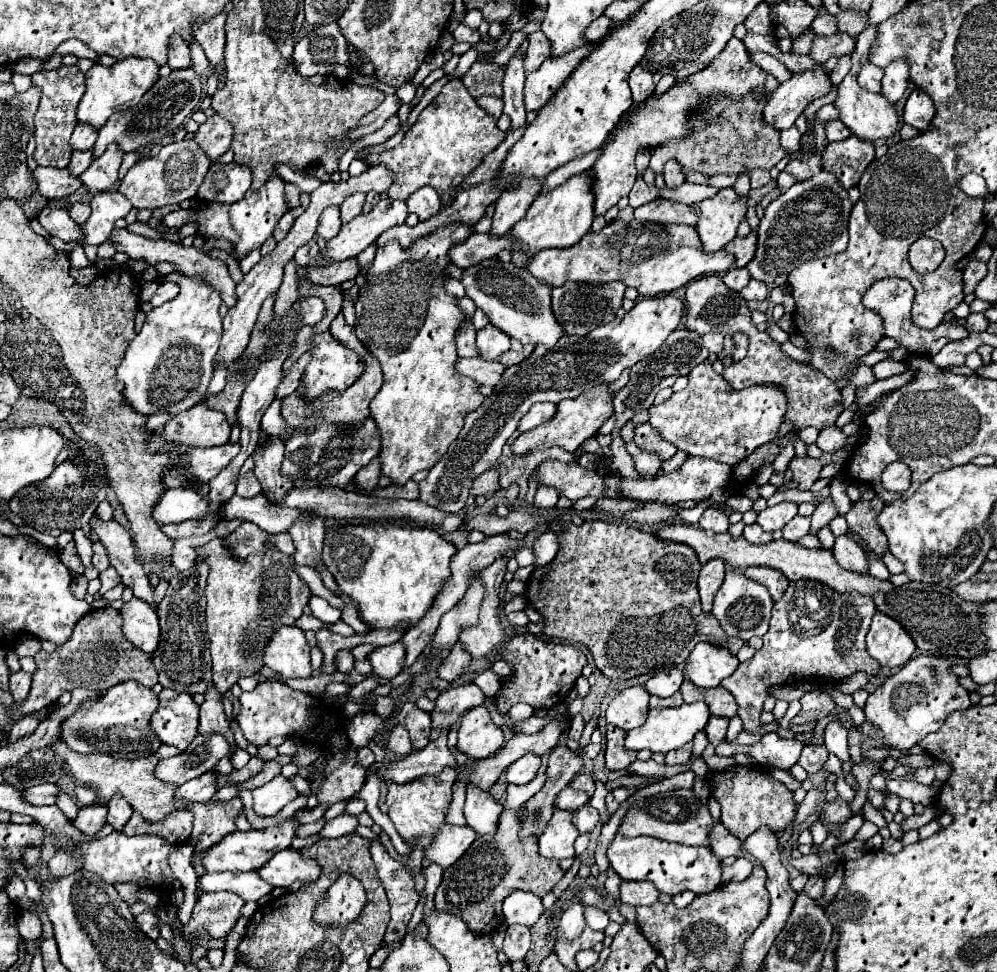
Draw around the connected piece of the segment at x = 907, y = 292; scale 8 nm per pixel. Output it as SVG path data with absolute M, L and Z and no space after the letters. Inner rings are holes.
M884 278L880 282L876 282L864 296L864 304L872 310L876 310L882 320L884 320L884 330L888 338L894 338L900 346L908 348L912 356L934 356L938 354L948 342L956 342L956 340L964 340L968 336L968 330L960 324L952 326L950 322L942 322L938 324L934 330L922 330L918 328L912 318L910 318L910 308L912 308L912 300L914 300L914 288L908 280L902 278Z

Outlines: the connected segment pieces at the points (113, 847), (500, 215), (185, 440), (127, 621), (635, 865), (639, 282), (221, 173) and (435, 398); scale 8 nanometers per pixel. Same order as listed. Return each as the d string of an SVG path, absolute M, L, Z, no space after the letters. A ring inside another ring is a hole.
M112 832L106 838L94 840L90 844L80 844L84 852L84 870L96 872L104 878L108 884L118 884L118 882L138 882L138 880L150 880L152 886L170 886L170 888L180 888L180 882L174 880L172 870L168 866L168 854L172 850L166 840L160 836L126 836L122 832Z
M526 180L522 188L510 188L510 192L504 192L500 200L496 200L496 212L492 222L492 234L502 236L506 234L522 216L526 214L526 208L530 208L532 200L540 194L544 180Z
M204 402L196 404L190 410L176 414L166 428L154 432L148 440L148 448L152 452L172 450L178 446L192 448L208 448L222 446L230 438L230 422L218 410L206 408Z
M132 598L126 602L120 610L122 614L122 632L124 636L142 652L152 654L158 646L160 640L160 626L158 626L158 616L156 610L146 604L144 600Z
M616 834L614 842L608 848L608 860L622 880L648 880L658 888L658 892L670 896L682 890L690 890L694 894L708 894L720 886L722 864L710 848L686 848L684 844L666 844L664 840L654 840L648 836L626 838L622 834Z
M616 218L600 232L588 232L570 248L546 248L530 256L528 272L552 288L564 282L612 282L620 280L634 286L642 296L668 294L682 288L690 280L708 274L724 274L734 266L734 256L726 250L704 252L694 226L684 224L654 224Z
M214 162L198 190L198 198L204 202L234 204L244 198L252 184L250 168L242 164L218 164Z
M456 222L418 238L410 248L398 246L398 240L378 246L376 258L356 300L356 336L380 360L384 372L384 386L372 400L370 410L382 434L382 474L392 478L394 484L406 484L418 470L430 470L456 440L464 418L484 400L478 392L480 384L466 376L458 376L454 368L458 360L454 336L458 334L458 328L462 328L466 314L458 308L458 298L444 290L448 278L446 266L452 262L448 258L448 250L454 244L464 242L472 232L472 226Z

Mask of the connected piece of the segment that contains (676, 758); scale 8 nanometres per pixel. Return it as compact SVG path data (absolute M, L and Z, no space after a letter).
M692 742L690 744L684 744L682 748L676 748L674 752L668 752L666 754L666 766L680 766L680 764L686 764L690 760L690 750L692 750Z

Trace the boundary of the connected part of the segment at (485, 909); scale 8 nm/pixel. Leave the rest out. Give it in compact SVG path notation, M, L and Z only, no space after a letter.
M504 808L502 816L500 816L498 832L494 836L478 836L474 840L474 844L466 850L466 854L462 854L456 864L452 864L450 868L444 870L442 882L436 890L438 912L450 912L450 914L462 916L462 920L466 920L466 924L472 932L490 934L502 924L502 902L506 896L510 896L516 890L526 890L526 892L532 892L542 898L558 884L558 880L564 876L564 872L558 866L558 860L542 858L538 854L538 840L534 840L534 838L520 840L518 838L520 826L522 826L522 808L520 810L506 810Z

